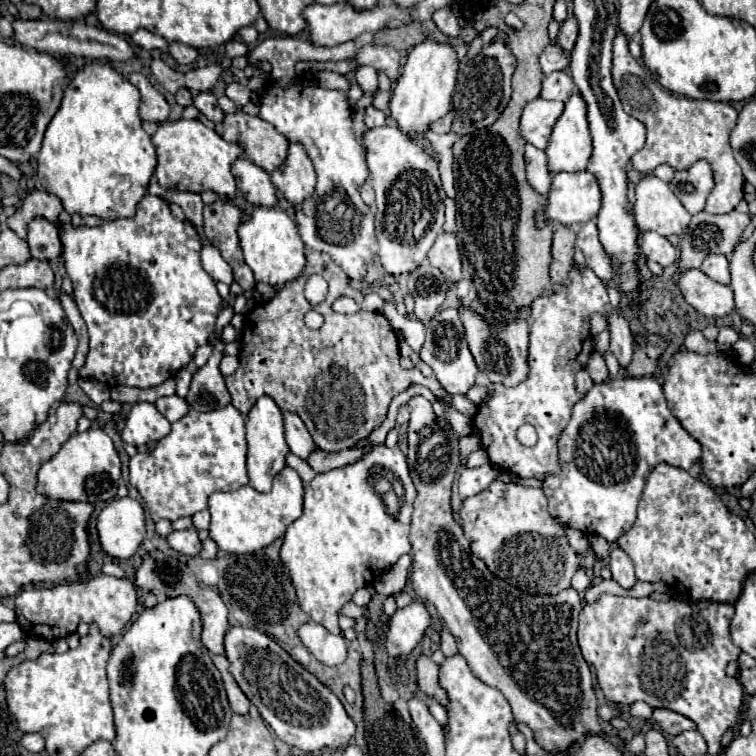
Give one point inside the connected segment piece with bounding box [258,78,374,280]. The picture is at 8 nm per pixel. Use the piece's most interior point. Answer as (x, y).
(335, 220)

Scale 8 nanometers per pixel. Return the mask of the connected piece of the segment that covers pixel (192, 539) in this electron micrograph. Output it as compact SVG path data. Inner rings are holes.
M174 530L168 536L168 544L184 556L198 556L202 550L202 542L198 538L198 532L194 532L194 530L184 530L184 532Z

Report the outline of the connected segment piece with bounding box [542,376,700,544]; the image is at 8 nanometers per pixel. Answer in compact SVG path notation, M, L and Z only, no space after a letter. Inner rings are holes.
M644 376L644 378L632 378L632 380L610 380L610 382L606 382L606 384L596 384L596 386L574 406L572 420L570 420L570 424L566 426L566 430L562 432L562 436L560 436L560 440L558 440L558 450L560 450L560 466L562 466L562 468L560 468L560 474L558 474L558 476L546 476L546 478L542 480L542 484L544 484L542 490L544 490L546 498L548 498L548 510L550 510L550 514L552 514L554 518L558 518L564 526L576 528L576 530L580 530L580 532L584 532L584 534L600 534L600 536L604 536L610 544L616 544L616 540L618 540L622 534L626 534L626 532L632 528L632 524L636 522L636 506L638 506L638 500L640 500L640 496L642 496L646 478L648 478L648 474L650 474L660 462L666 462L666 464L670 464L670 466L688 470L688 468L690 468L694 462L698 462L698 458L700 458L700 444L698 444L698 442L680 426L680 422L672 416L672 412L670 412L668 406L666 406L666 398L664 398L664 394L662 394L662 386L660 386L658 382L654 382L652 378L648 378L648 376Z

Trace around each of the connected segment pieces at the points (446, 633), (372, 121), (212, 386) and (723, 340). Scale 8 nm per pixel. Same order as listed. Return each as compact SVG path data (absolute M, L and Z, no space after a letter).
M442 624L442 628L440 628L438 632L440 632L440 636L442 636L442 640L440 640L440 650L444 652L444 656L452 656L452 654L456 654L458 648L456 648L456 640L452 638L450 630Z
M368 106L366 108L366 126L368 128L378 128L378 126L384 126L386 124L386 114L384 112L380 112L380 110L376 110L374 106Z
M216 342L210 360L194 374L190 392L186 396L192 410L210 412L214 408L224 408L232 402L228 388L224 384L224 376L218 370L222 356L224 356L224 342Z
M720 328L720 334L718 334L716 342L720 342L720 344L726 346L726 348L730 348L730 346L734 346L734 342L736 342L738 338L740 338L740 336L738 336L736 330L732 330L732 328Z

